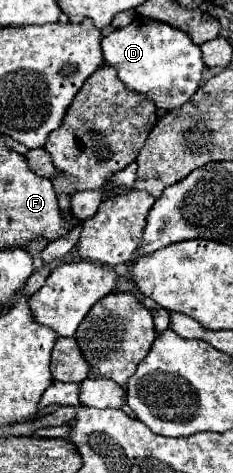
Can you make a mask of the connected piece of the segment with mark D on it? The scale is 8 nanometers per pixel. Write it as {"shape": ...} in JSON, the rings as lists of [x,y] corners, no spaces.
{"shape":[[[136,16],[134,24],[116,28],[104,36],[102,50],[106,64],[116,68],[120,80],[128,88],[144,94],[160,110],[182,108],[200,86],[204,70],[200,48],[192,44],[188,34],[158,20]]]}

